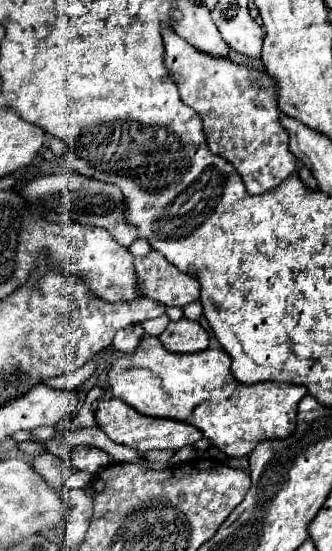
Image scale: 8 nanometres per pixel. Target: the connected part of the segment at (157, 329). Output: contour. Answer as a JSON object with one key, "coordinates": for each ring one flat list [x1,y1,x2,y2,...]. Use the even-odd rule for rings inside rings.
{"coordinates":[[160,315,160,317,156,317,156,319,150,319,150,321,144,321,142,323,142,329,144,329,144,335,150,335,150,337,158,337,164,329,166,329,166,325,170,323,170,319,168,319,168,315]]}

